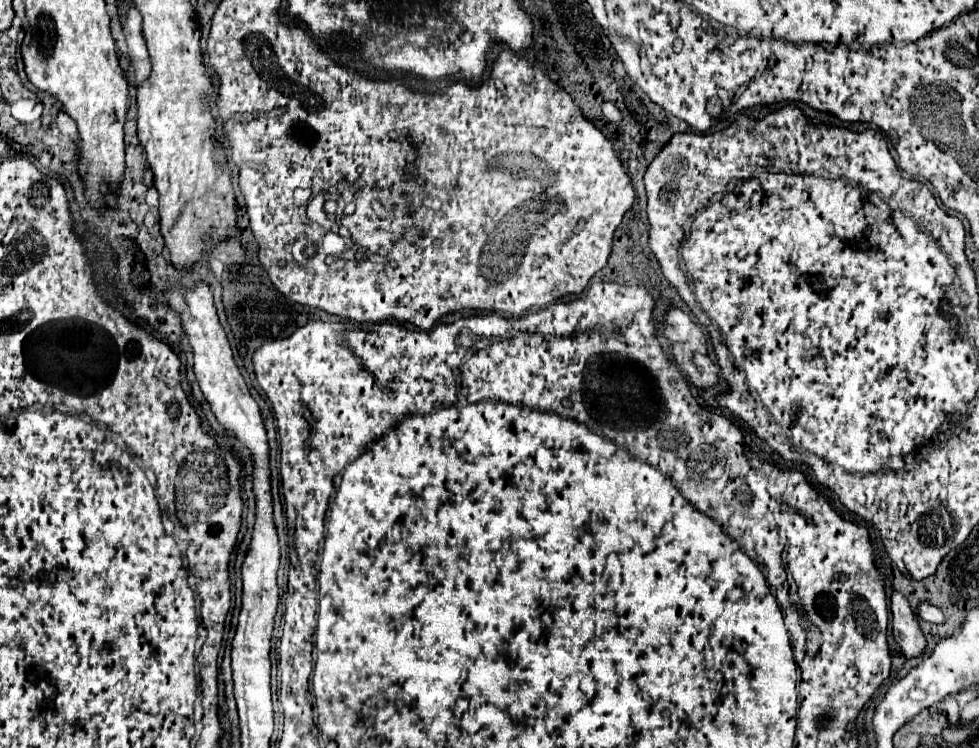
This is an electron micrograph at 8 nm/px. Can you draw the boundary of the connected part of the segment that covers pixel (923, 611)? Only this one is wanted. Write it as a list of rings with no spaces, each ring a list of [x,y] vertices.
[[[922,602],[922,604],[918,606],[918,616],[920,616],[922,620],[926,620],[926,622],[932,622],[932,624],[944,624],[944,614],[942,614],[942,610],[936,608],[936,606],[932,606],[932,604],[928,604],[928,602]]]

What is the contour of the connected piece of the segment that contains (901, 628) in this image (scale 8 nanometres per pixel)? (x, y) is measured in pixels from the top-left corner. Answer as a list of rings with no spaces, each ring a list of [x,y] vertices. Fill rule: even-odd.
[[[892,594],[892,634],[900,644],[906,658],[922,656],[926,650],[926,638],[918,624],[916,612],[910,608],[910,602],[900,594]]]

